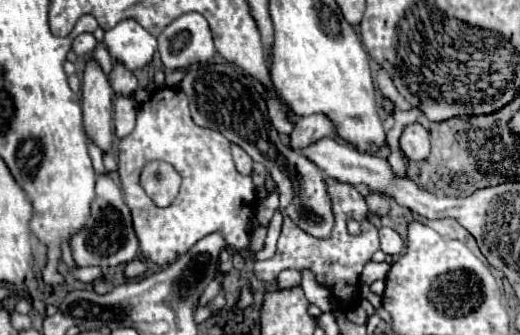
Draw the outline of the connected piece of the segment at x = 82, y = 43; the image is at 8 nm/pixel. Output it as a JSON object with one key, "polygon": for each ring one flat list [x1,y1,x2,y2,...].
{"polygon":[[81,33,73,39,73,51,77,55,87,55,87,53,93,53,97,45,97,39,93,37,93,33]]}

